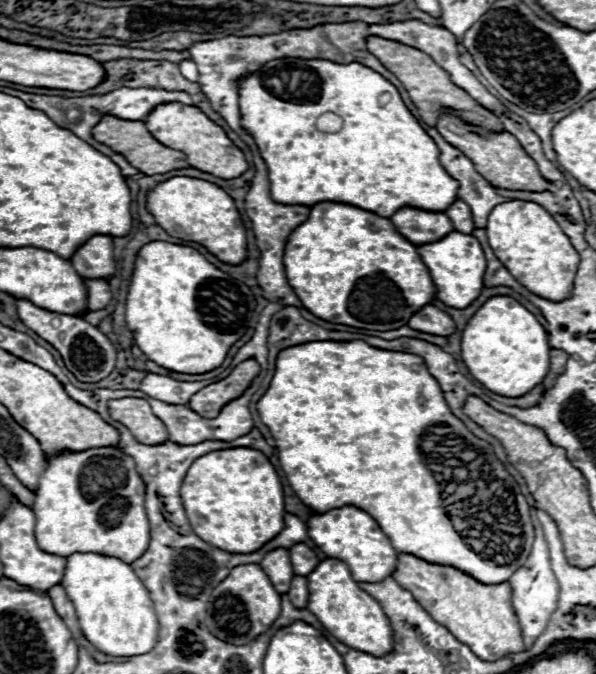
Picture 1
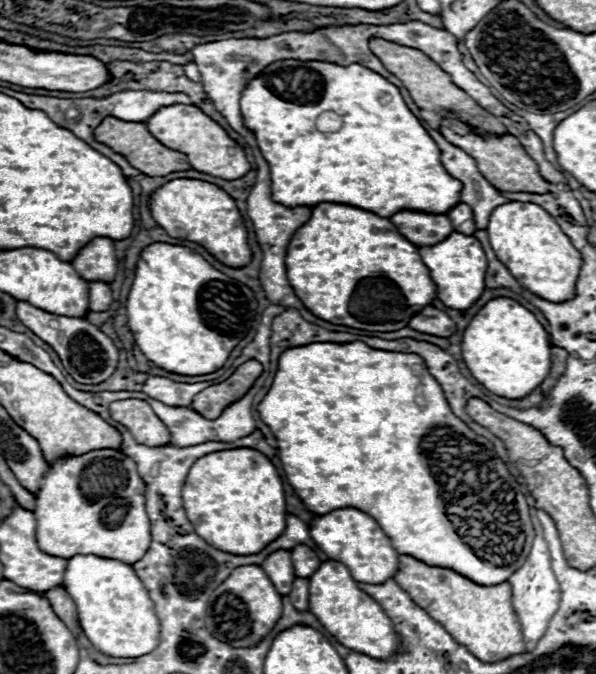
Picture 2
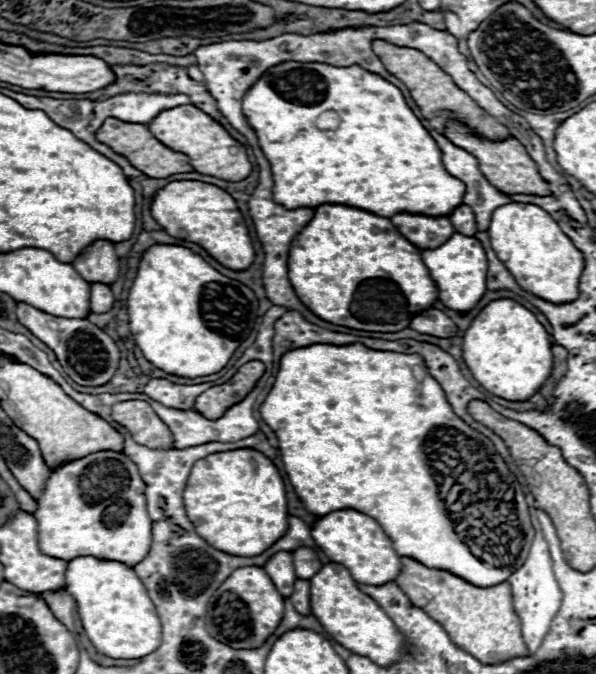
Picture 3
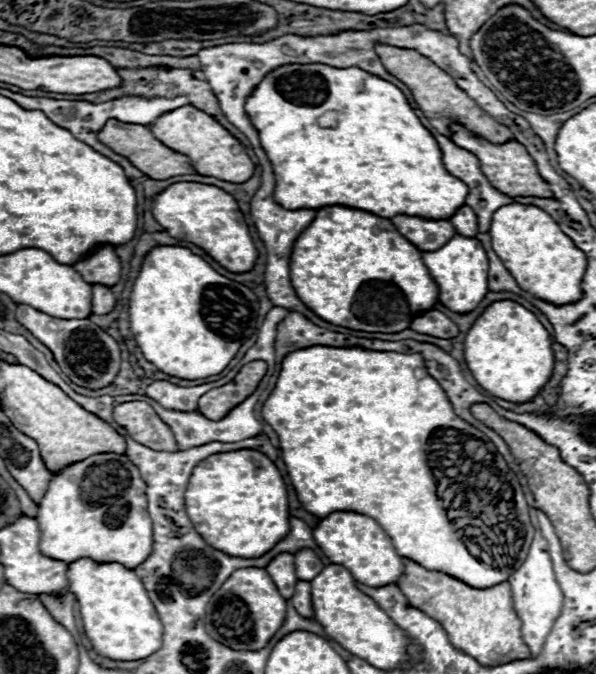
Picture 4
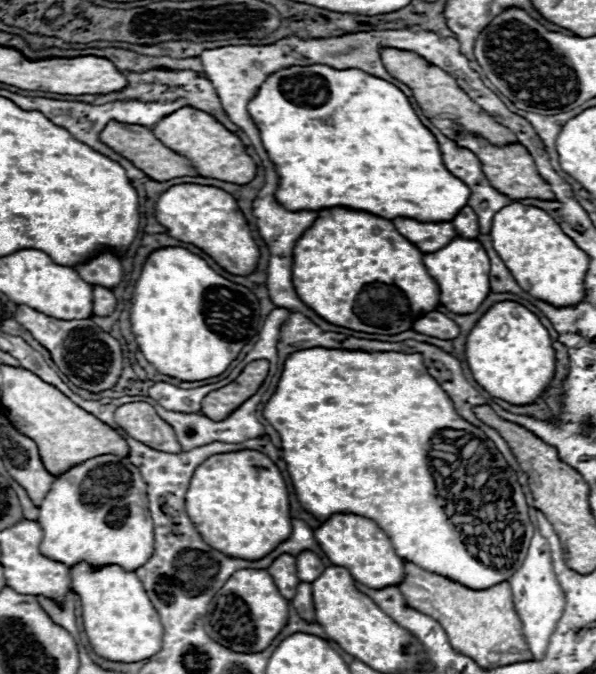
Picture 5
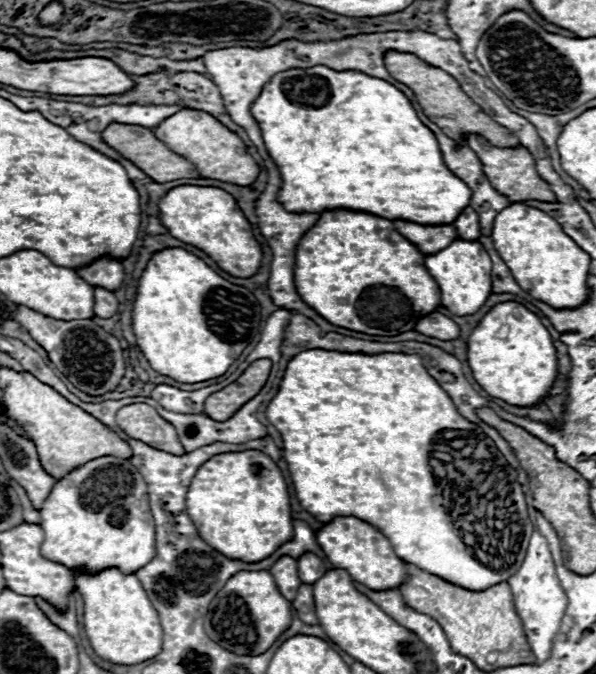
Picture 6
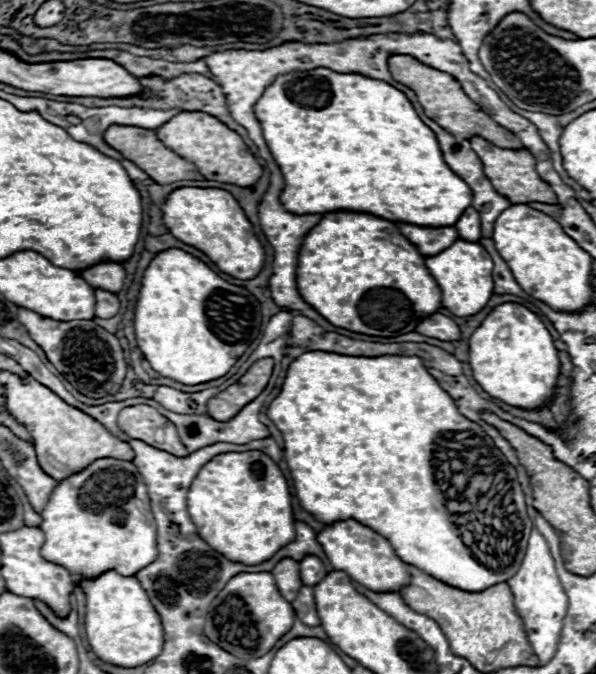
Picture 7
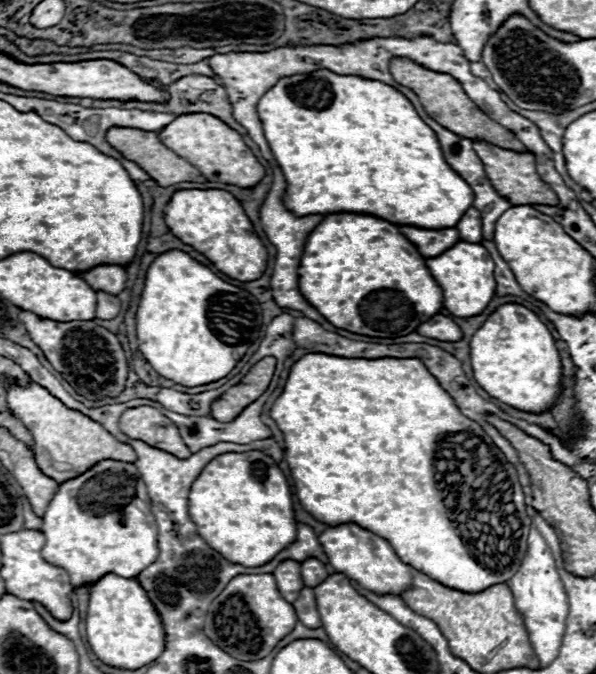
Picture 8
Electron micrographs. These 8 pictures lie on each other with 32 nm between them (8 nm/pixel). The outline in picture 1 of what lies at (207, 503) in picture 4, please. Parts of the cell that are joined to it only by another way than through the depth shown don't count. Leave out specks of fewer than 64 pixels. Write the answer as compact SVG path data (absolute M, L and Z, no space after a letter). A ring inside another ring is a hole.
M228 448L192 462L180 488L186 516L204 542L236 554L260 550L284 528L284 490L270 460L252 448Z

